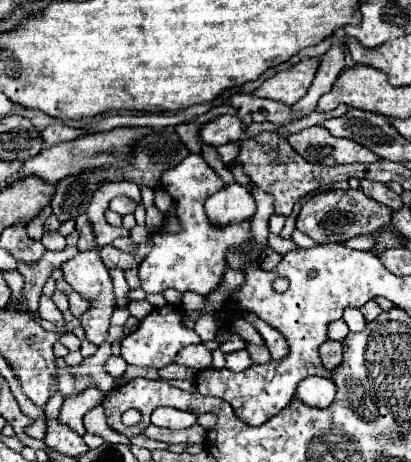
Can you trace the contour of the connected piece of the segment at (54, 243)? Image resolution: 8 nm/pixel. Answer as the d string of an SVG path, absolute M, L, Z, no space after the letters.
M46 230L42 234L42 244L48 248L48 250L62 250L66 246L66 238L58 232L58 230Z

